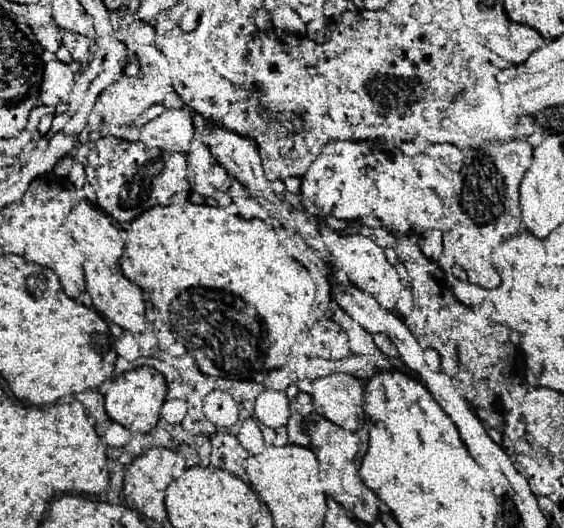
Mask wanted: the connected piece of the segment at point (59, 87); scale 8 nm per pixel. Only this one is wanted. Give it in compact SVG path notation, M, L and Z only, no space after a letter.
M50 60L44 72L42 84L42 104L54 108L60 102L68 102L74 88L74 72L70 64L62 60Z

